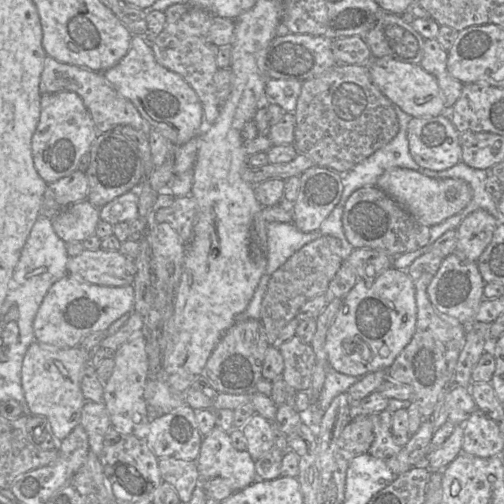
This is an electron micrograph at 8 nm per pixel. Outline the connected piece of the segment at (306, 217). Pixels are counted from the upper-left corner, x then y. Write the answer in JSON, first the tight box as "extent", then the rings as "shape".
{"extent":[292,165,343,233],"shape":[[[315,165],[299,177],[299,191],[292,204],[292,223],[304,233],[317,231],[340,201],[343,192],[341,175]]]}

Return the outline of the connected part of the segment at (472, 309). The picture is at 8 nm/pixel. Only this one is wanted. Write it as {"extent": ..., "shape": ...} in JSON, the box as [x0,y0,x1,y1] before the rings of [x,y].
{"extent":[427,253,485,326],"shape":[[[457,253],[446,256],[438,271],[431,280],[427,293],[435,309],[457,319],[465,326],[472,324],[478,312],[481,301],[484,299],[485,281],[481,276],[477,263],[460,257]]]}

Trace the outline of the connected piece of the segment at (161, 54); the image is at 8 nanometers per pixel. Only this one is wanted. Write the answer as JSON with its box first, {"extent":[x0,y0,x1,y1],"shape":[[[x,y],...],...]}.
{"extent":[151,3,235,125],"shape":[[[177,3],[164,10],[166,22],[163,30],[155,37],[151,45],[156,62],[167,70],[183,78],[197,94],[202,109],[204,125],[212,125],[219,116],[220,107],[216,97],[214,75],[218,70],[217,51],[222,46],[230,46],[234,38],[235,20],[217,16],[190,3]]]}

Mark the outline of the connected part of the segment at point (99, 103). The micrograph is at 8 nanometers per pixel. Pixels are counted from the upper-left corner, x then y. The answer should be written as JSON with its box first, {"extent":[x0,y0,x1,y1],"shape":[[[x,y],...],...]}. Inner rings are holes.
{"extent":[39,55,152,135],"shape":[[[47,55],[40,77],[39,89],[41,94],[63,91],[76,92],[82,98],[99,134],[112,131],[118,125],[130,125],[147,135],[152,129],[149,123],[140,115],[133,103],[118,93],[107,82],[102,73],[72,64],[62,63]]]}

